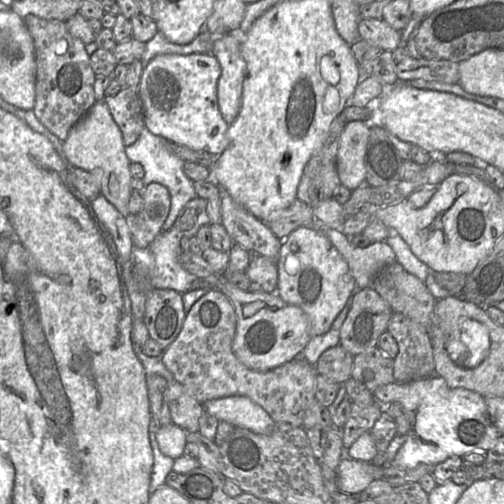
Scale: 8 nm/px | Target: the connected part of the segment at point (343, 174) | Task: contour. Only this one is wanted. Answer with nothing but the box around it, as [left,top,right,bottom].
[337,121,371,191]

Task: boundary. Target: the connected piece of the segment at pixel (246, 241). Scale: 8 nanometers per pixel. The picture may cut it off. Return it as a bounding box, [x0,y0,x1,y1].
[219,185,283,262]

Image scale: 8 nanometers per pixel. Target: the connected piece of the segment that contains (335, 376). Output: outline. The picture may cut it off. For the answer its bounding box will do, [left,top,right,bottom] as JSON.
[315,345,354,384]

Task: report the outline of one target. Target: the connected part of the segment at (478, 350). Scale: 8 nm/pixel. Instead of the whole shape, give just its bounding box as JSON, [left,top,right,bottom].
[446,318,490,368]

